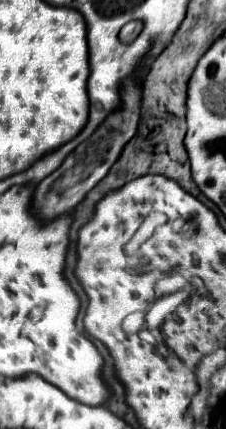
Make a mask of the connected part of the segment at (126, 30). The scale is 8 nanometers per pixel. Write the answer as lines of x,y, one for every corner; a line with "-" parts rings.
127,23
127,25
121,29
119,39
121,39
123,43
131,43
131,41
141,33
141,29
143,29
141,23

